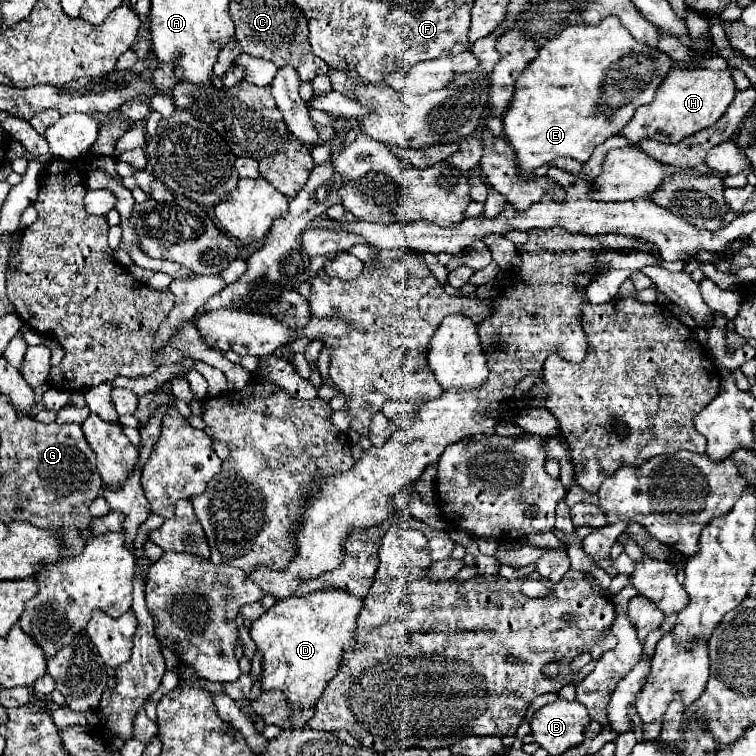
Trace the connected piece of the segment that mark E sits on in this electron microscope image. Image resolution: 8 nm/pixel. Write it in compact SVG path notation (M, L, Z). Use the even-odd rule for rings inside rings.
M605 16L597 26L567 26L539 50L537 58L531 60L517 78L513 102L503 114L503 128L515 150L517 164L527 172L551 164L559 156L585 164L595 146L617 134L619 128L631 120L635 108L653 102L655 90L671 70L673 60L665 52L635 40L617 16Z

